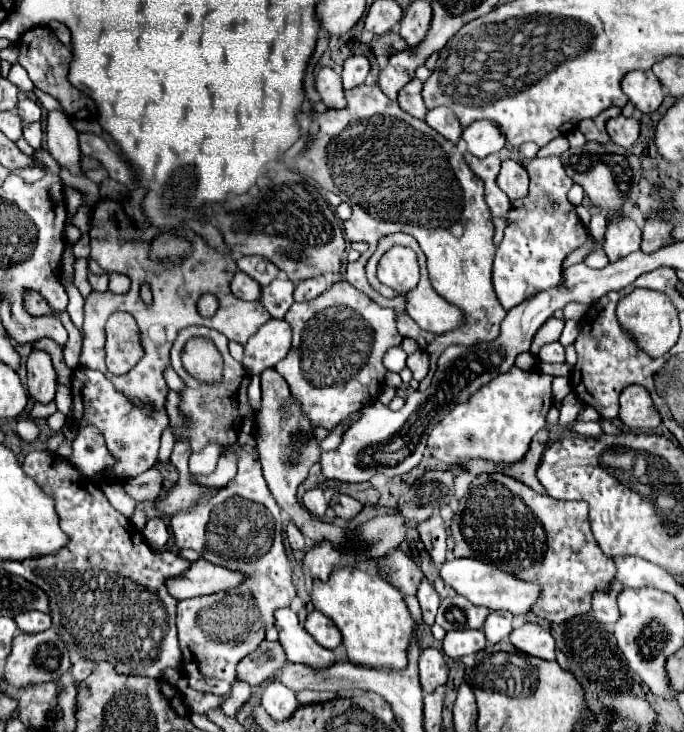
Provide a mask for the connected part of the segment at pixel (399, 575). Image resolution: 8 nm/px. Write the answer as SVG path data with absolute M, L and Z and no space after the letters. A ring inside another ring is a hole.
M396 550L390 556L386 556L380 576L392 582L402 594L416 594L418 582L422 580L424 574L422 570L418 570L416 562L408 554L402 554L402 550Z

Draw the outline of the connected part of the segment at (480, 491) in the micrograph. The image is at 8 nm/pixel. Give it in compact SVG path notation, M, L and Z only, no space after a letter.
M478 474L468 494L460 500L460 506L454 516L452 524L452 536L456 540L454 544L454 556L464 558L476 558L480 562L496 564L498 568L512 568L512 574L520 580L536 582L544 590L540 598L536 600L532 612L538 618L544 618L548 622L564 622L572 616L586 614L590 610L592 594L598 588L606 588L616 578L616 566L614 560L608 558L600 546L596 544L590 524L588 524L588 506L586 502L560 502L550 496L536 494L526 484L518 482L516 478L510 478L506 474Z

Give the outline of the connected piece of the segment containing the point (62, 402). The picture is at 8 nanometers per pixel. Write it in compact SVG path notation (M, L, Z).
M58 384L58 400L56 400L56 404L58 404L58 410L60 410L66 418L70 418L70 402L72 402L70 390L68 390L66 386Z

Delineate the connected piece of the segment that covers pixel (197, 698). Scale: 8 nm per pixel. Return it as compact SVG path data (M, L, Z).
M186 690L186 692L184 692L184 702L188 704L188 708L190 708L192 712L200 712L200 714L208 712L210 708L220 706L222 700L224 700L224 696L200 694L200 692L196 692L196 690Z

